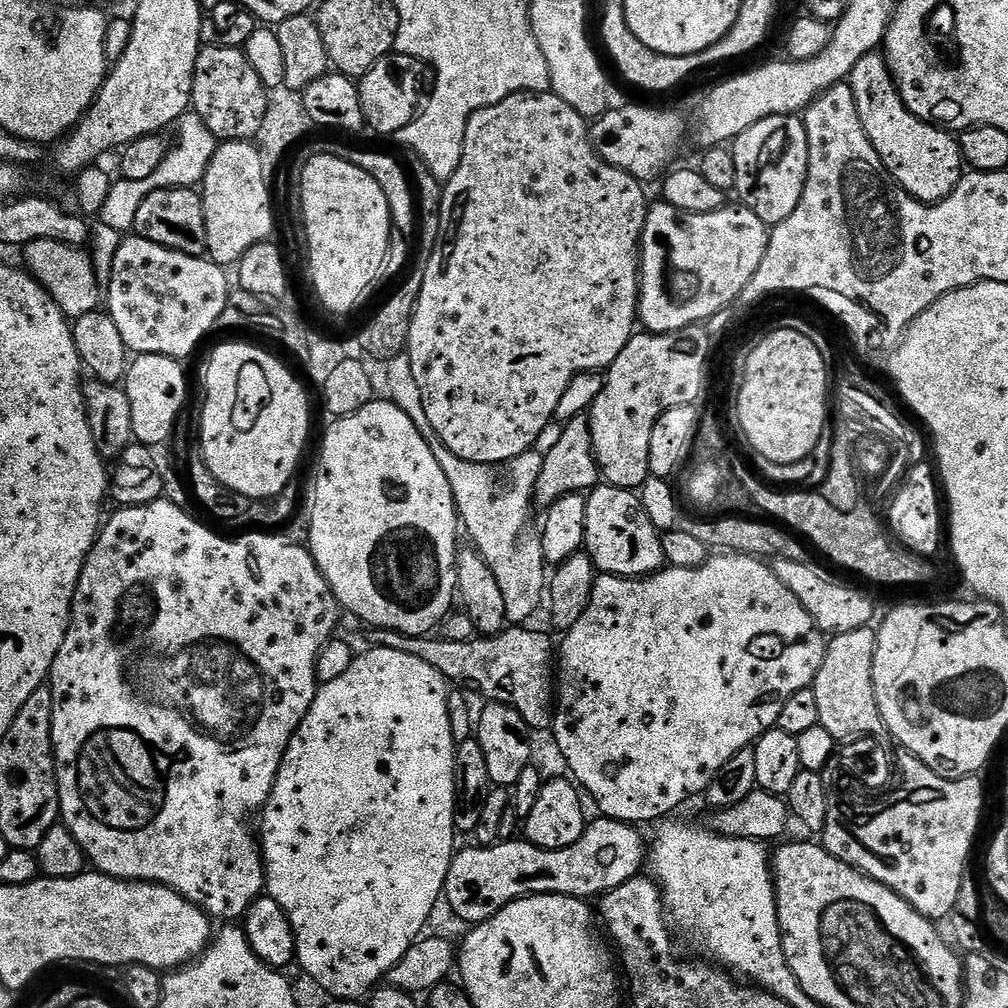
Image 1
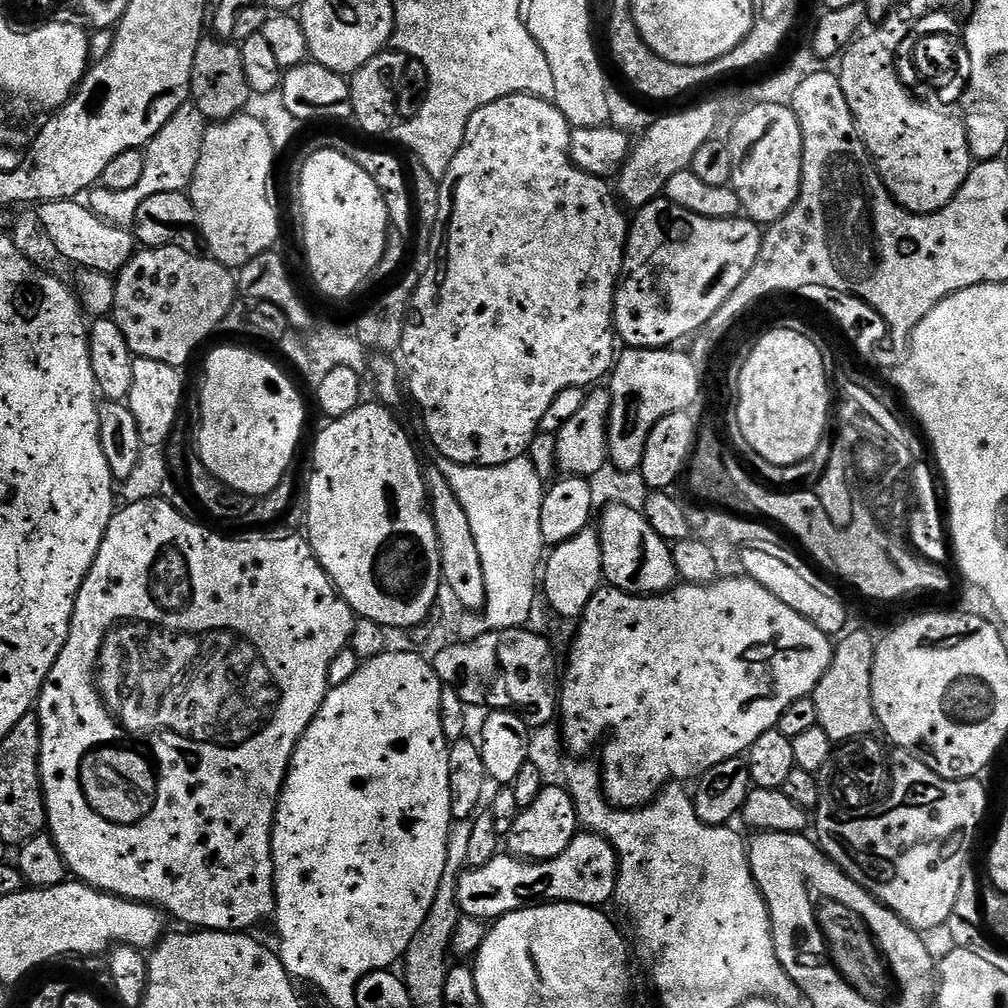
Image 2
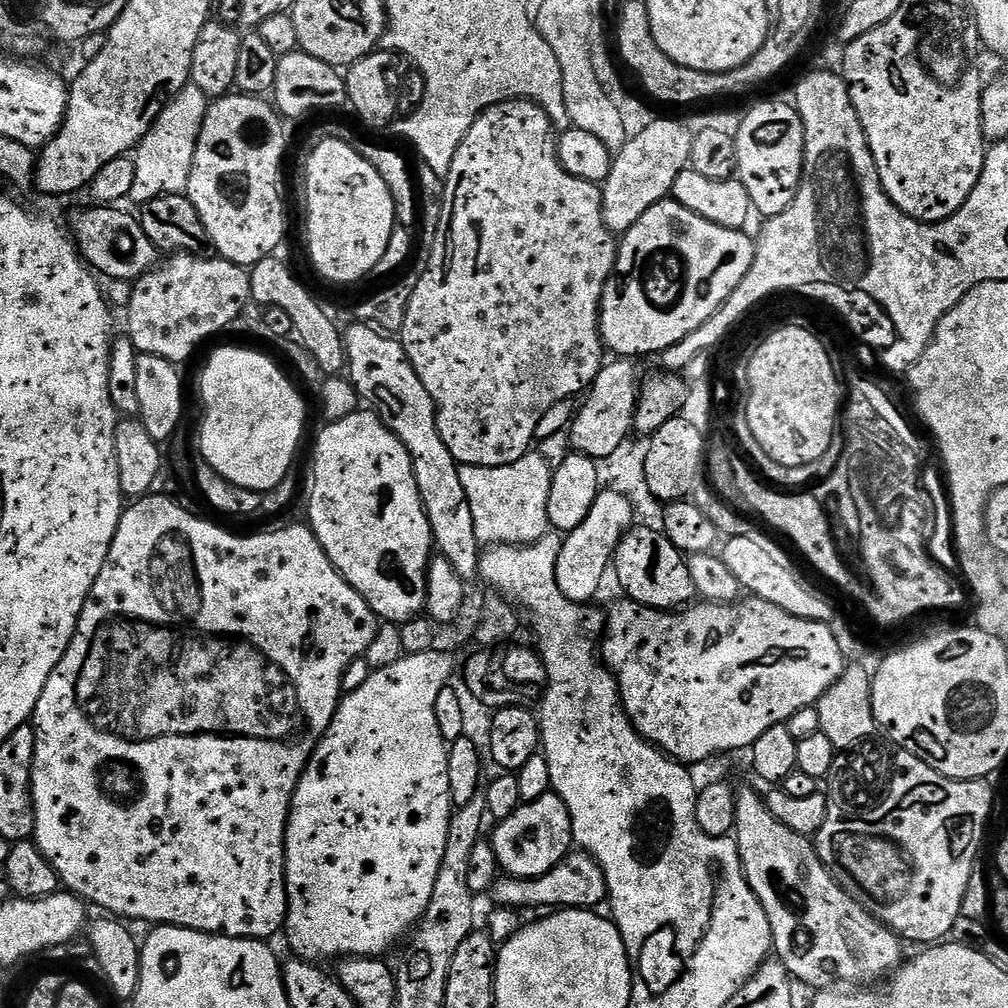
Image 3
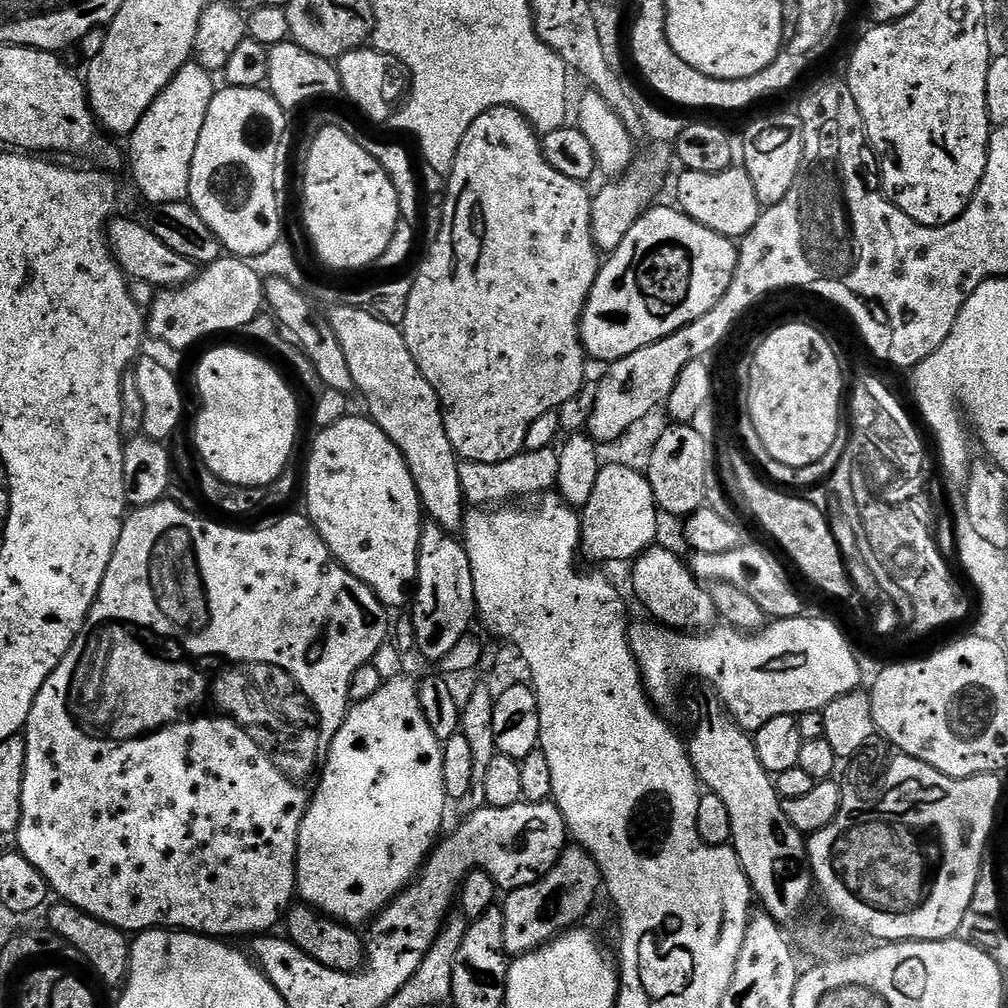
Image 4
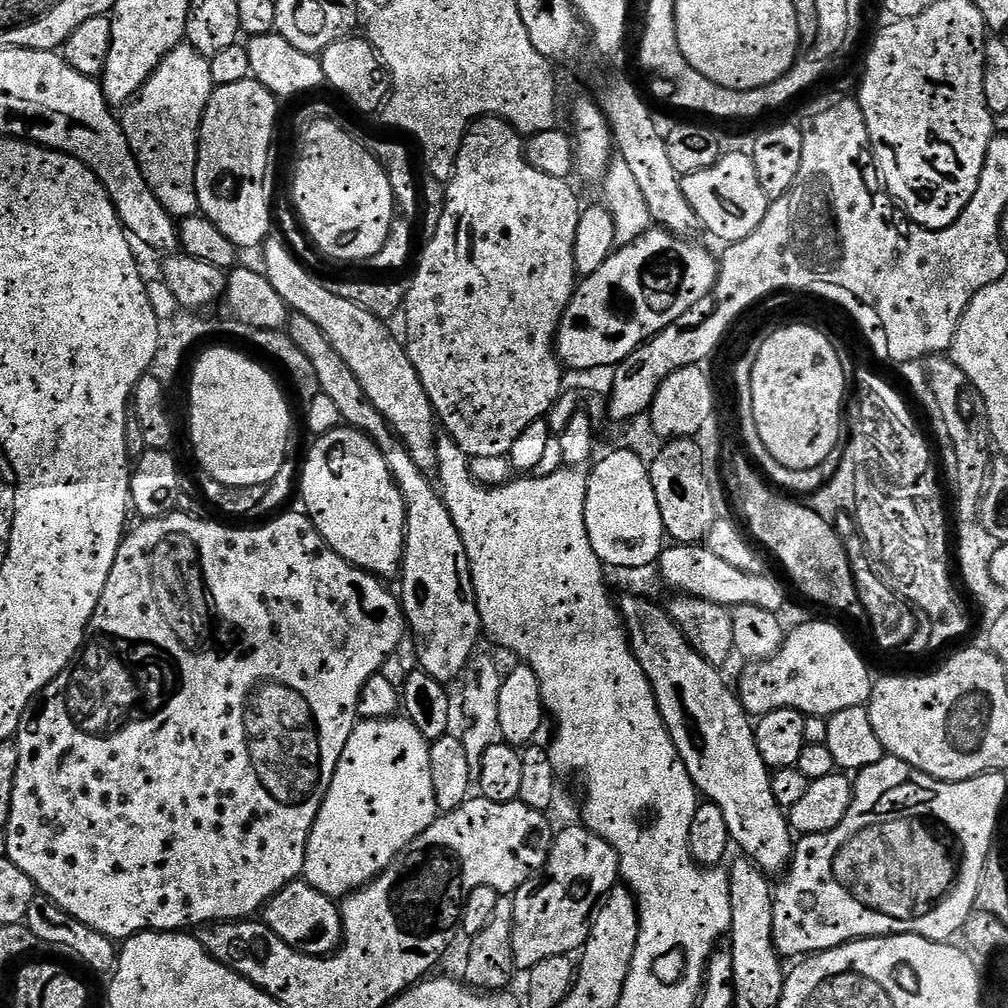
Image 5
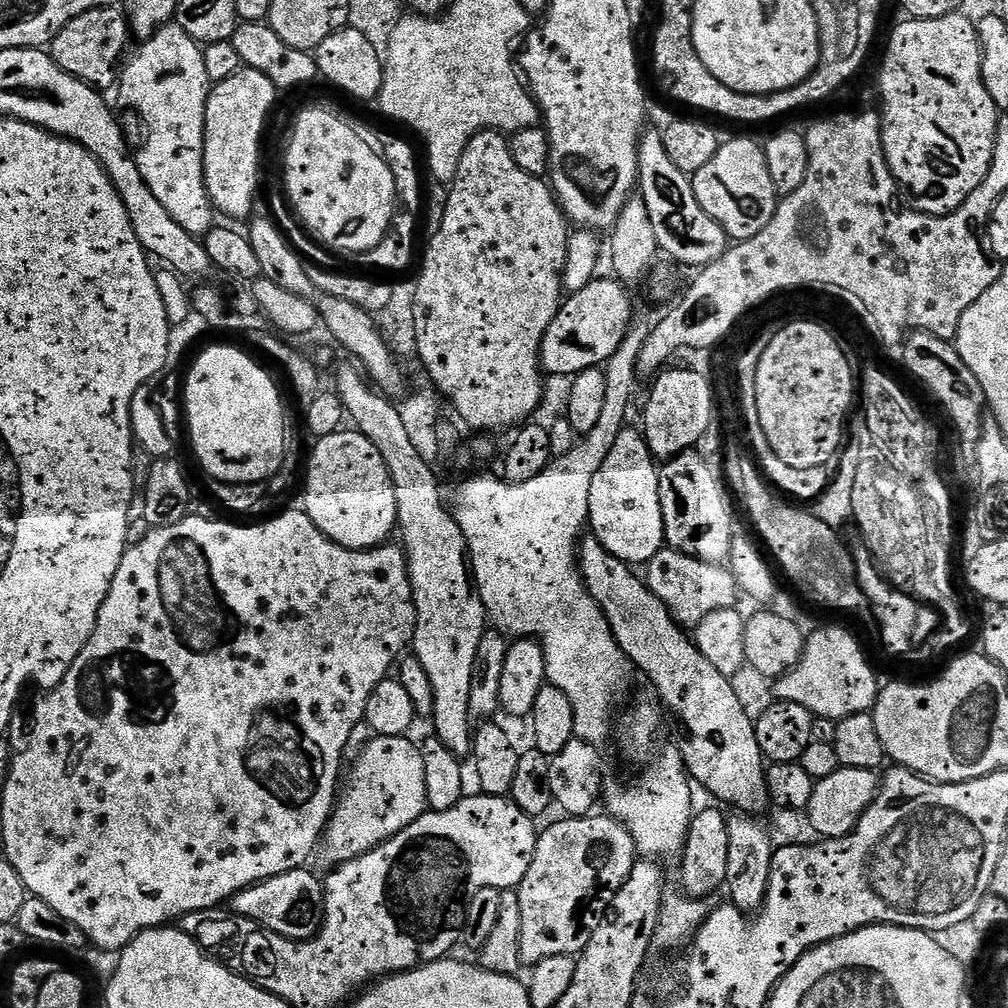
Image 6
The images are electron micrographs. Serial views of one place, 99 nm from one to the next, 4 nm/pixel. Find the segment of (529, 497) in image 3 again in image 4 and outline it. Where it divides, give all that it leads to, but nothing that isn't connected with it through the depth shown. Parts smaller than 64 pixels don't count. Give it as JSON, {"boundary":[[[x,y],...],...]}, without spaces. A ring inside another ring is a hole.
{"boundary":[[[543,448],[540,452],[525,450],[520,455],[497,464],[461,463],[460,485],[464,491],[464,499],[469,505],[504,506],[509,502],[519,501],[516,500],[519,496],[536,498],[555,489],[559,470],[560,457],[552,448]]]}

